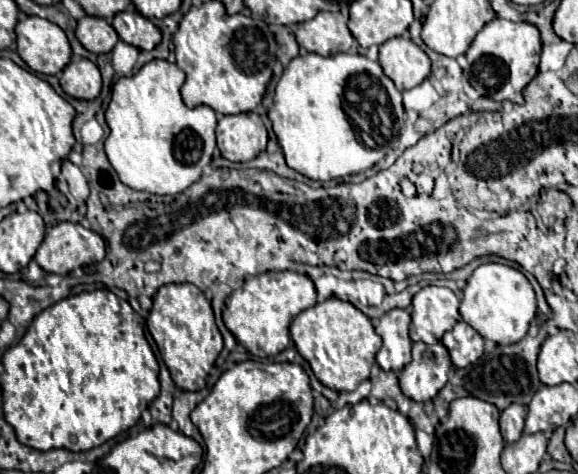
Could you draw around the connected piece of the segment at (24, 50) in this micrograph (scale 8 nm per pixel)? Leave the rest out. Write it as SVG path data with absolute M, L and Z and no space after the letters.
M28 16L16 24L16 46L20 58L40 74L62 72L72 56L62 28L36 16Z

